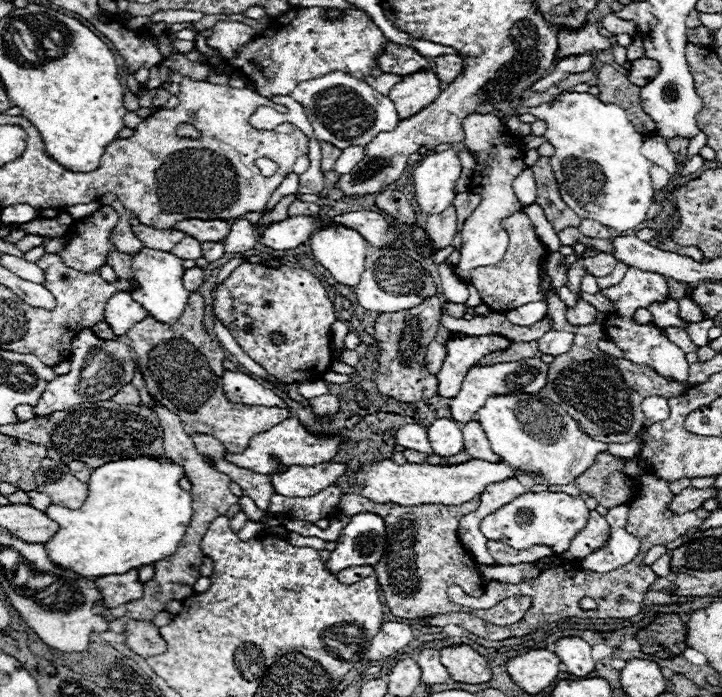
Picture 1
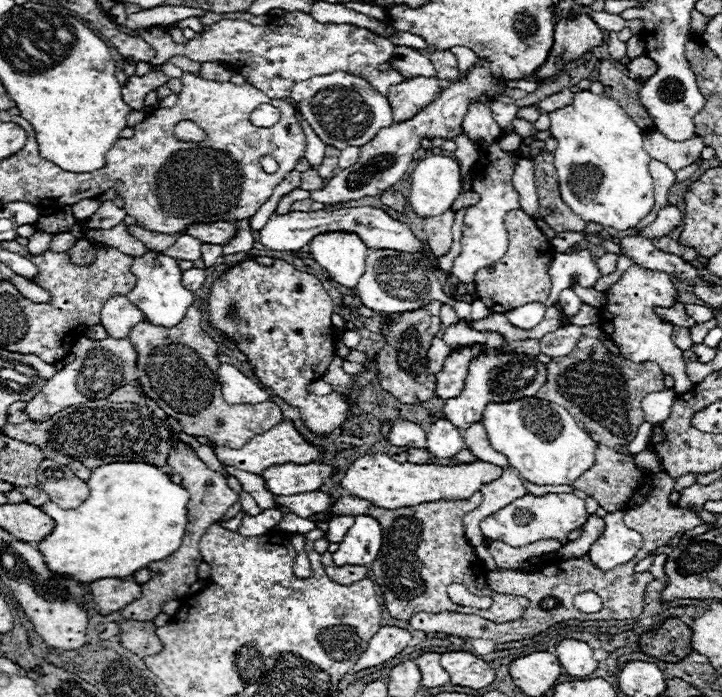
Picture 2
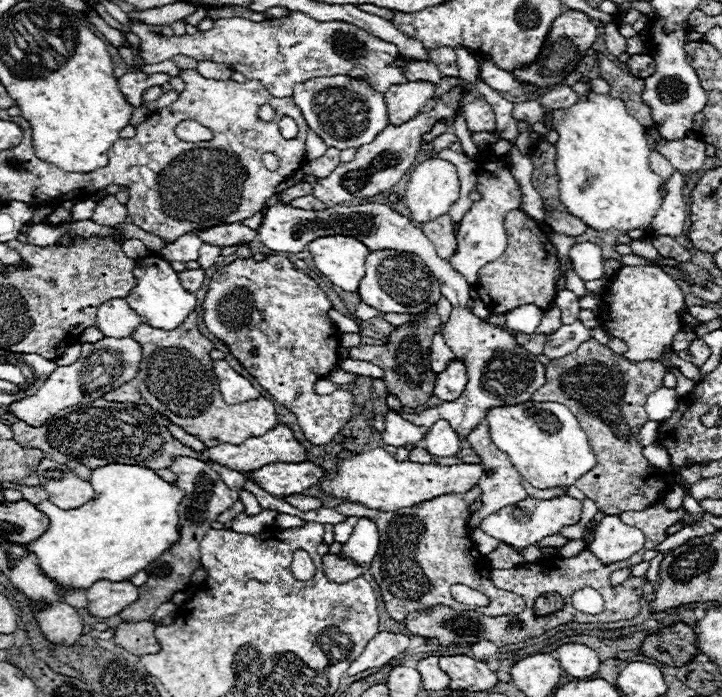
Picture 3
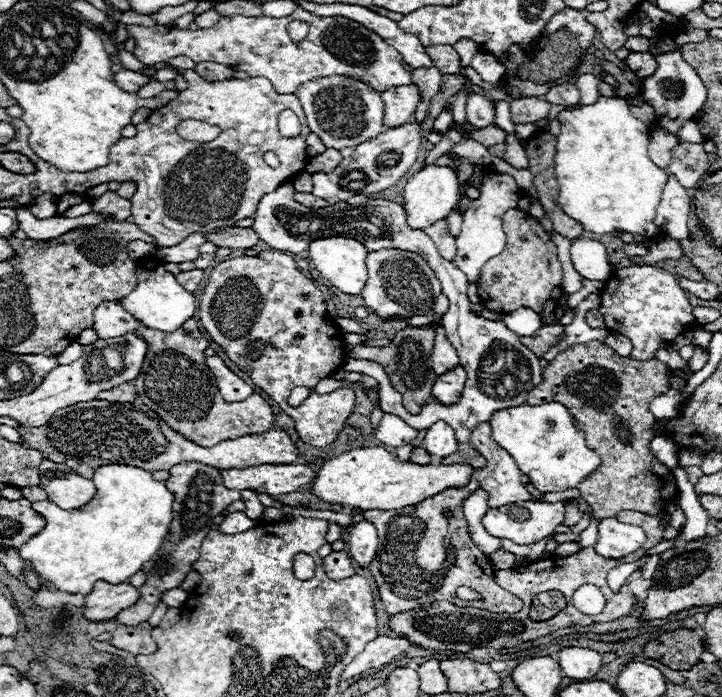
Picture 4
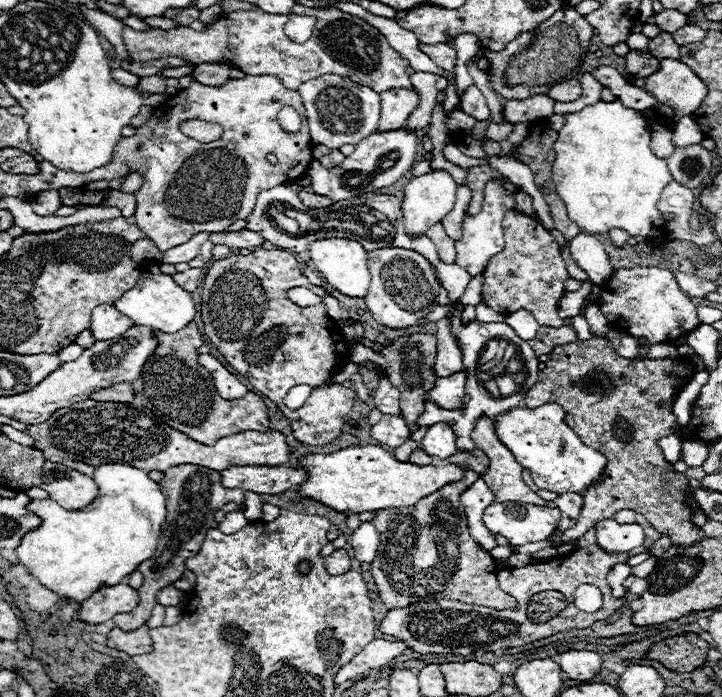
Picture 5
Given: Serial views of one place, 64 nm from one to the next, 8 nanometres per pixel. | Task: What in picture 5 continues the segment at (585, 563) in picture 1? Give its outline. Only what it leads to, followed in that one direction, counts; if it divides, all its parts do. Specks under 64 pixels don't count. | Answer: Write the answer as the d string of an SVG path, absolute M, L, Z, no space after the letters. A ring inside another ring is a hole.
M612 518L600 520L596 524L596 538L604 552L630 552L644 542L642 526L638 524L618 524Z

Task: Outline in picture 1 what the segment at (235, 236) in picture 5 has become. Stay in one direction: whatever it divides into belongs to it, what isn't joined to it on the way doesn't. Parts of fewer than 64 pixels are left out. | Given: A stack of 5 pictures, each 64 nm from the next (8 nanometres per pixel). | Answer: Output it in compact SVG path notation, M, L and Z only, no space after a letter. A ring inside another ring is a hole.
M180 220L174 226L176 230L194 236L200 242L220 242L228 236L230 224L224 220Z

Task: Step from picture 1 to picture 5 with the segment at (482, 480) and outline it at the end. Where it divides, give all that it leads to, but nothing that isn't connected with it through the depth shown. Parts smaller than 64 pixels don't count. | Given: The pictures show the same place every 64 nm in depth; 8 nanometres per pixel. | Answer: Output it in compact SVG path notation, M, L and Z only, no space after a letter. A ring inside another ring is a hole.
M370 444L344 448L332 454L310 454L298 460L296 466L308 468L308 480L304 482L304 486L300 486L300 494L344 514L412 506L424 496L442 488L444 484L452 484L464 478L464 470L456 464L418 466L410 462L400 462L382 446Z

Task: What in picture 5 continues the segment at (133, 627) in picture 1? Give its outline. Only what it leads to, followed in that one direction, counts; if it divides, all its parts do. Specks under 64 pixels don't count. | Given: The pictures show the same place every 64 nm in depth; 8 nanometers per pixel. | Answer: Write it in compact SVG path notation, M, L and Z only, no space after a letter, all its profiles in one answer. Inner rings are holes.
M142 624L136 632L124 632L120 628L114 628L108 636L108 642L106 642L110 648L116 648L116 650L122 650L130 656L134 654L148 654L154 650L152 646L152 640L150 640L150 628L146 624Z

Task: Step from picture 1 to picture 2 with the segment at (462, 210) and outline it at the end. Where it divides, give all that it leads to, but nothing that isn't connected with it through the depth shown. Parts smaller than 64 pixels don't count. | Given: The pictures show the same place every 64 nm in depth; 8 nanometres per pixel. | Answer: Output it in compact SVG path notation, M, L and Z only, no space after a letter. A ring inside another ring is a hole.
M474 191L462 192L455 203L452 205L452 210L457 211L462 207L469 207L475 205L480 200L478 193Z

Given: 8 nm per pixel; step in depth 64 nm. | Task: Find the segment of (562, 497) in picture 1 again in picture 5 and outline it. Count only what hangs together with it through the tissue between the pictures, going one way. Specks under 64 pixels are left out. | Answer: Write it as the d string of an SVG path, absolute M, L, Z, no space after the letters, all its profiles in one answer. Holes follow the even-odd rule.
M524 502L490 504L484 510L484 526L492 534L500 534L514 546L542 542L558 528L560 510Z

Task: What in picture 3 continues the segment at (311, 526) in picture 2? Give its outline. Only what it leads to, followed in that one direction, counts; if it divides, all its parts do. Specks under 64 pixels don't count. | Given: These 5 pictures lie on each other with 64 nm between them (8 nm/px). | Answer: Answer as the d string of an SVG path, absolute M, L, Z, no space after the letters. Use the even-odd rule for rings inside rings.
M279 514L275 522L276 526L284 529L301 527L305 524L305 521L298 516L289 514Z

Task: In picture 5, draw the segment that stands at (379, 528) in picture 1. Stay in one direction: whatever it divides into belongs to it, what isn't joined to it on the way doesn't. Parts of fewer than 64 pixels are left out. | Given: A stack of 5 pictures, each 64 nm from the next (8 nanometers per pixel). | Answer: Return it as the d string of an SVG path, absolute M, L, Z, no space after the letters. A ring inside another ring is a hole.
M362 522L350 536L352 554L356 560L370 564L376 558L378 550L378 530L372 522Z

